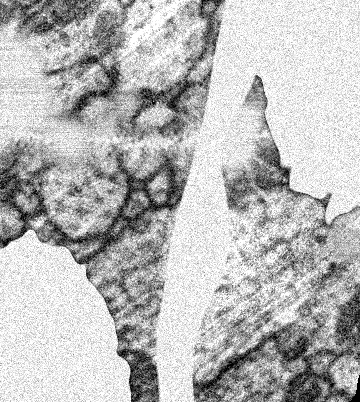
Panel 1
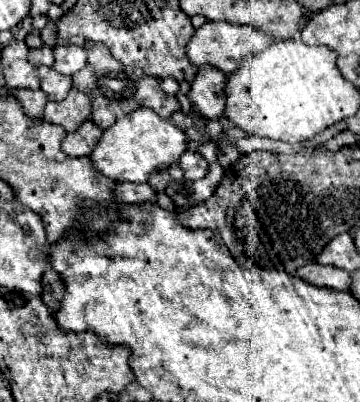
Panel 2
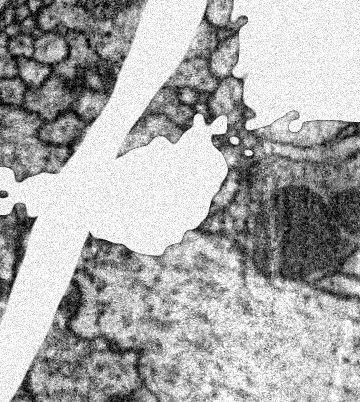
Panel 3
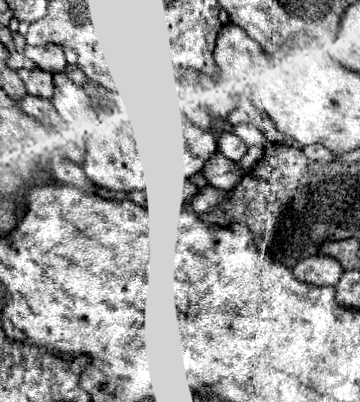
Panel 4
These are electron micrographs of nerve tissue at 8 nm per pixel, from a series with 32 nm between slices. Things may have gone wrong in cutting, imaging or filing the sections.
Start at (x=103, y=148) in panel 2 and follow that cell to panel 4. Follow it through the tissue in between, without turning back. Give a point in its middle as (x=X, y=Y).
(x=124, y=157)

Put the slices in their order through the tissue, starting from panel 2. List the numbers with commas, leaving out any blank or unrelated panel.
2, 3, 1, 4

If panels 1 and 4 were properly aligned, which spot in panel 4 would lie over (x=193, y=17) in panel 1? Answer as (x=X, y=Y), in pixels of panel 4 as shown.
(x=355, y=120)

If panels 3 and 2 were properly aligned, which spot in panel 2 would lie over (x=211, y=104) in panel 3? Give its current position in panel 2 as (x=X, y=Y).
(x=192, y=96)

